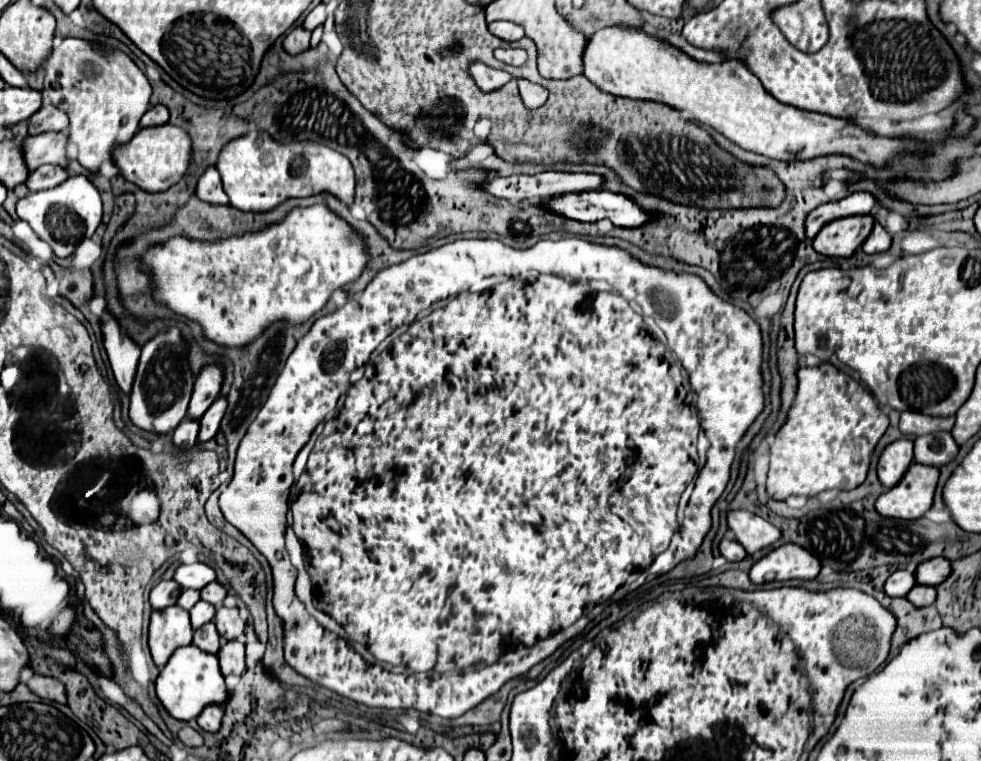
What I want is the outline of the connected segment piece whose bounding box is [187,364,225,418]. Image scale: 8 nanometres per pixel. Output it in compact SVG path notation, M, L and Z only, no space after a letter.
M207 364L199 370L197 380L195 380L195 390L189 402L189 414L187 416L197 416L211 406L211 402L219 396L221 392L221 382L223 382L223 372L225 368L221 364Z

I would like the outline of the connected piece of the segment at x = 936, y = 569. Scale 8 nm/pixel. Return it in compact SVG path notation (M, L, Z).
M931 558L927 562L921 562L915 570L917 584L925 586L937 586L941 580L945 580L945 576L949 576L949 560L945 558Z

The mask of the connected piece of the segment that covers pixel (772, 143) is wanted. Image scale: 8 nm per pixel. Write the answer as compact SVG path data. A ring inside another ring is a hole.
M605 28L599 30L595 36L589 38L589 48L585 48L585 76L603 92L613 94L613 96L625 96L625 98L635 98L635 100L655 100L655 102L665 102L667 106L673 106L675 110L689 112L699 120L701 124L707 124L733 140L737 146L743 150L763 154L767 158L775 160L811 160L813 156L825 156L829 152L845 152L865 164L871 164L875 168L885 166L891 162L893 154L901 150L915 150L919 148L913 140L897 140L897 138L883 138L877 136L869 130L863 130L855 124L849 124L847 120L837 120L831 116L821 116L815 112L801 112L799 108L789 108L783 104L777 104L773 96L761 88L761 82L753 72L747 68L743 60L729 60L723 64L705 64L697 62L685 52L661 42L655 36L649 36L643 30L635 28Z

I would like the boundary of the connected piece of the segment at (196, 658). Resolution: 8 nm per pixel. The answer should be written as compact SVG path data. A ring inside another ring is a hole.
M195 644L177 648L173 652L173 656L169 658L169 662L165 664L165 668L159 672L155 680L155 692L163 708L175 720L181 720L181 722L189 722L197 718L205 706L211 706L211 704L221 706L221 704L227 704L229 700L229 690L223 682L223 674L219 672L217 656L205 654Z

